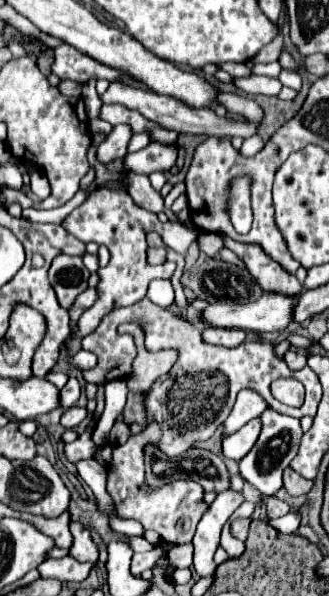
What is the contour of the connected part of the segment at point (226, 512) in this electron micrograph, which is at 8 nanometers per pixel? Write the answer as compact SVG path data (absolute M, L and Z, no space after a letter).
M221 492L215 502L205 510L203 518L197 524L197 532L193 538L195 558L193 568L199 576L213 576L217 564L213 562L215 550L219 548L219 536L225 522L231 514L243 504L243 492Z

